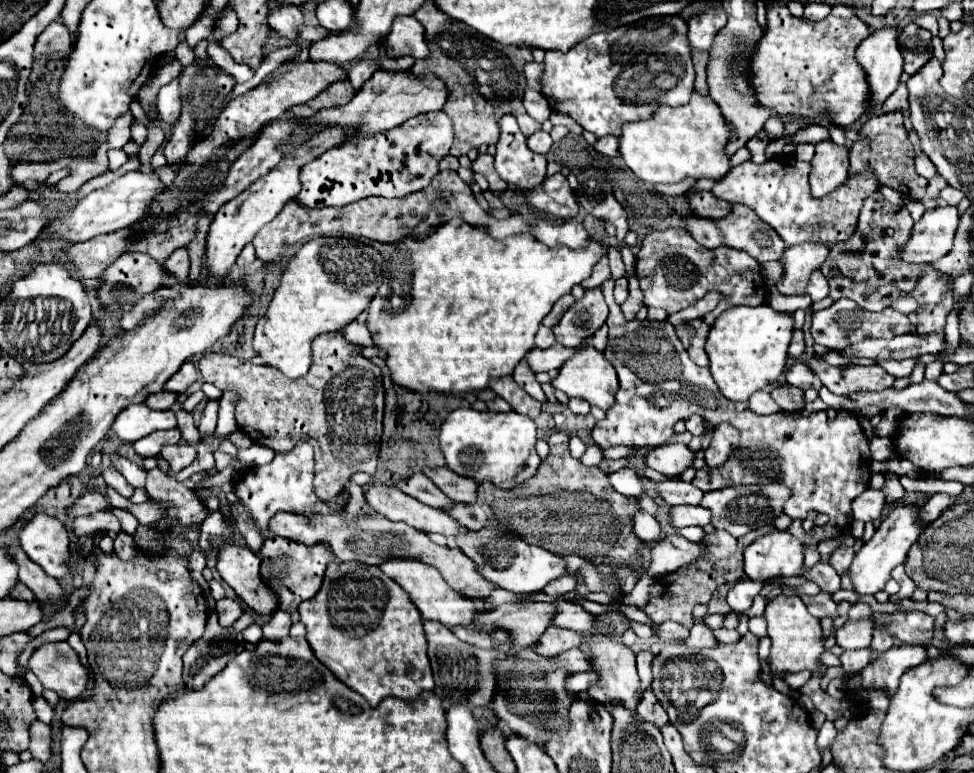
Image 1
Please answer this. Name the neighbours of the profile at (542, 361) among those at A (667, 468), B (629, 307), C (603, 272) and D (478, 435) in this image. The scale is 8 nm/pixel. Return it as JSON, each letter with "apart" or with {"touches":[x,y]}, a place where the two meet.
{"A":"apart","B":"apart","C":"apart","D":"apart"}

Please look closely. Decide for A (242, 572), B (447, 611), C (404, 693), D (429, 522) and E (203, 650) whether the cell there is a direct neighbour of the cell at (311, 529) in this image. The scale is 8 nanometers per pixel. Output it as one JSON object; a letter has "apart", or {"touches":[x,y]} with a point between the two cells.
{"A":"apart","B":{"touches":[432,567]},"C":{"touches":[361,562]},"D":{"touches":[392,520]},"E":"apart"}

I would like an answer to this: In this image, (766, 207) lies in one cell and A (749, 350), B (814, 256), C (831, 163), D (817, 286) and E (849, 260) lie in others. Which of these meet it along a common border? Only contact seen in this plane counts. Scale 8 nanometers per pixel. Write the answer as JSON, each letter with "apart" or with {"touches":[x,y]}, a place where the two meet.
{"A":"apart","B":{"touches":[812,241]},"C":{"touches":[823,195]},"D":"apart","E":{"touches":[857,219]}}

